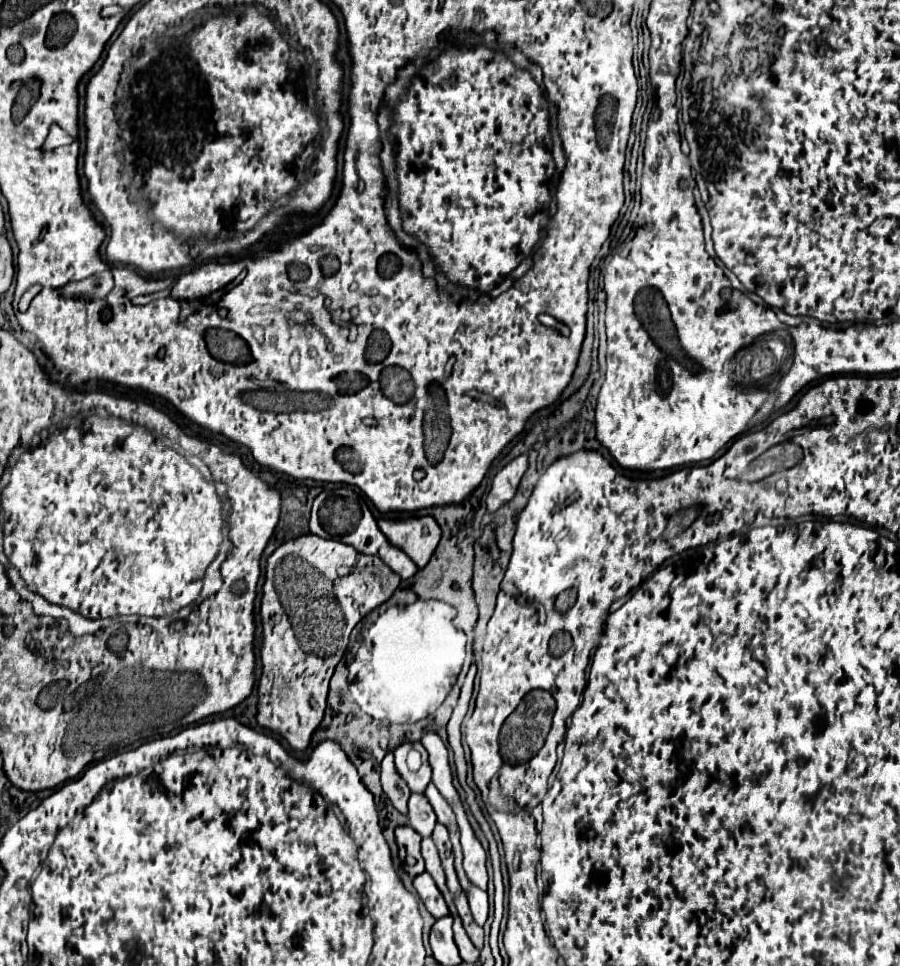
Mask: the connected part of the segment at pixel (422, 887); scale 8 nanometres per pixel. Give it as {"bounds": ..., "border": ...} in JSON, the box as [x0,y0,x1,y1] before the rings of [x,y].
{"bounds":[414,872,448,918],"border":[[[428,872],[420,874],[414,878],[414,888],[422,900],[422,904],[426,906],[426,910],[434,916],[434,918],[442,918],[442,916],[448,916],[448,906],[444,902],[444,896],[442,892],[438,890],[436,882],[432,880],[432,876]]]}

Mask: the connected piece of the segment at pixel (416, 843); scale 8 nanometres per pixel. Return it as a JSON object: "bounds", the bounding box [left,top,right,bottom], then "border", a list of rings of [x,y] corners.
{"bounds":[396,824,422,862],"border":[[[408,824],[398,826],[396,828],[396,842],[400,848],[400,858],[414,856],[420,862],[420,840],[422,840],[422,836],[416,834],[416,830],[412,830]]]}

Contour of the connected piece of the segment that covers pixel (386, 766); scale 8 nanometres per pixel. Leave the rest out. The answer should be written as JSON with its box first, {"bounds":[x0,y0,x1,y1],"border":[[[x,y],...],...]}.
{"bounds":[382,752,410,814],"border":[[[388,752],[382,760],[382,790],[384,794],[390,798],[390,802],[394,804],[394,808],[400,814],[408,812],[408,798],[410,798],[410,788],[406,786],[406,782],[398,776],[396,768],[394,768],[394,758]]]}

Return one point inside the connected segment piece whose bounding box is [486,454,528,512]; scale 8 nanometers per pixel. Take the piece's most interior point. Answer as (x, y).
(504, 485)

